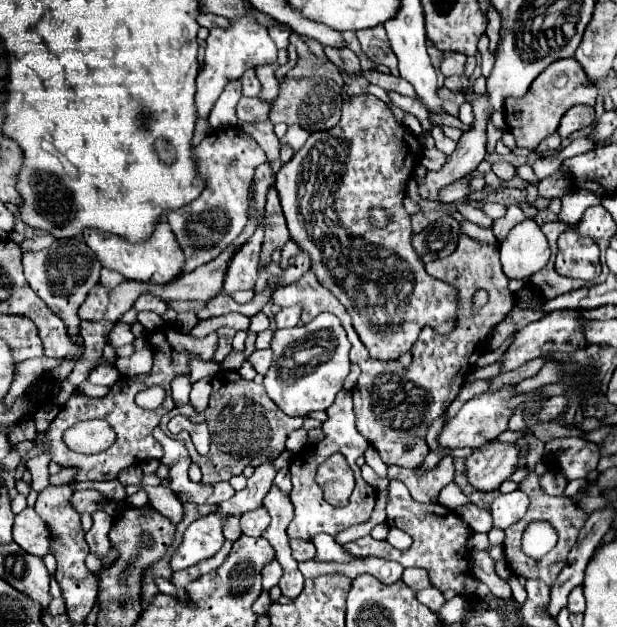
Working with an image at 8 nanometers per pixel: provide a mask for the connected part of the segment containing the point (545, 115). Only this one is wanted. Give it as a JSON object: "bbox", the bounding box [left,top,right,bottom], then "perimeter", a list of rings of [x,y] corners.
{"bbox":[505,58,597,150],"perimeter":[[[565,58],[545,68],[543,74],[537,80],[533,80],[529,92],[523,98],[511,98],[509,104],[505,104],[505,120],[507,120],[509,132],[515,136],[517,146],[535,150],[543,138],[557,132],[561,116],[571,106],[575,104],[593,106],[595,98],[597,98],[597,88],[587,80],[583,68],[577,66],[575,58]]]}

